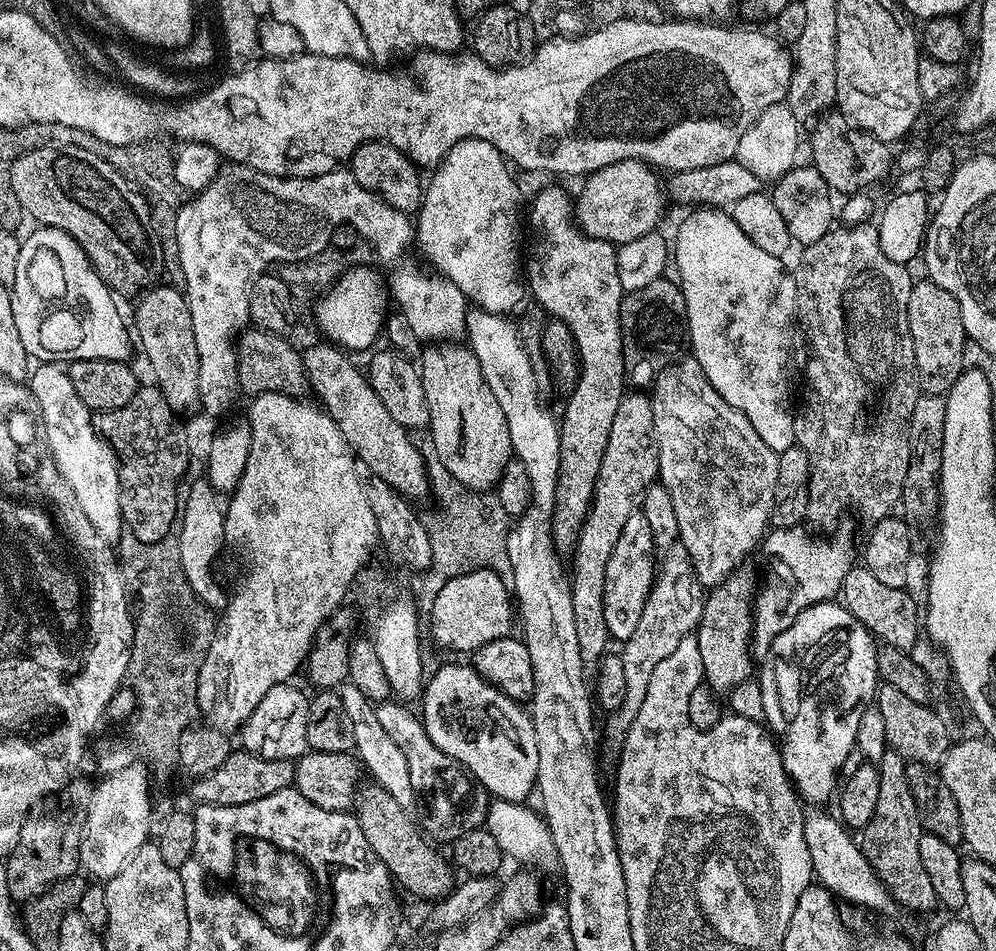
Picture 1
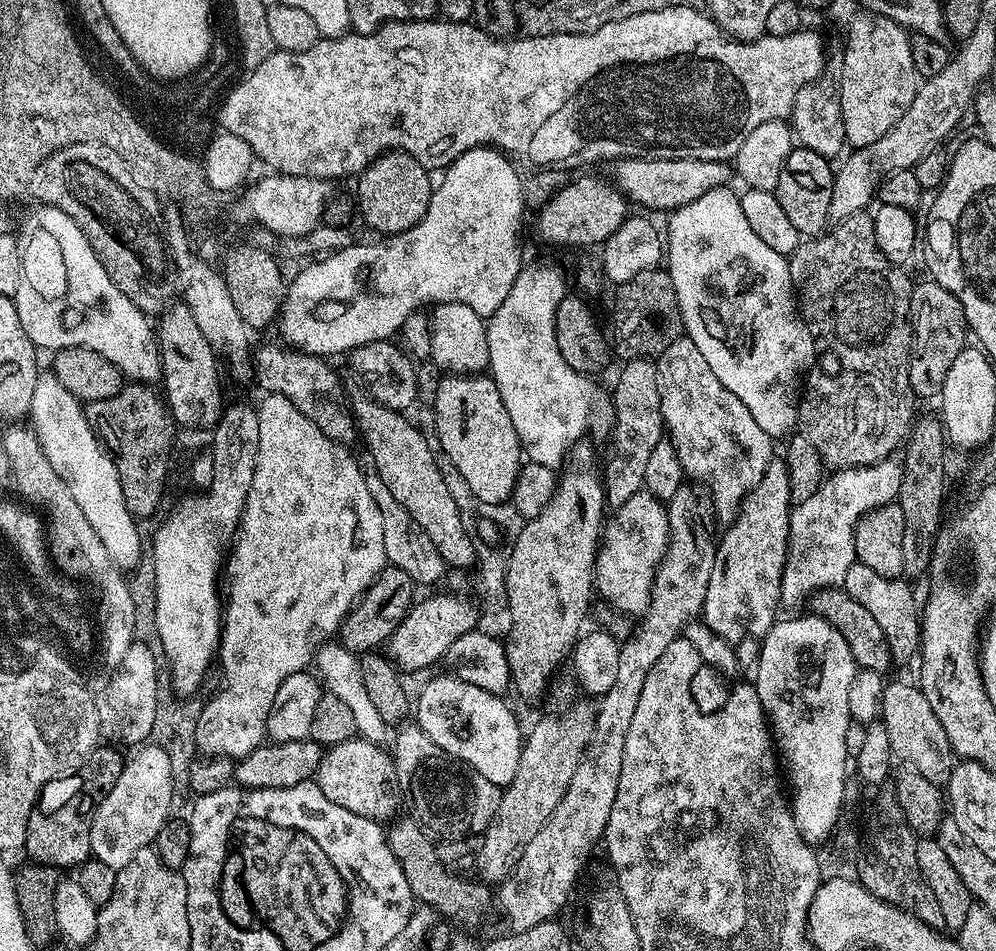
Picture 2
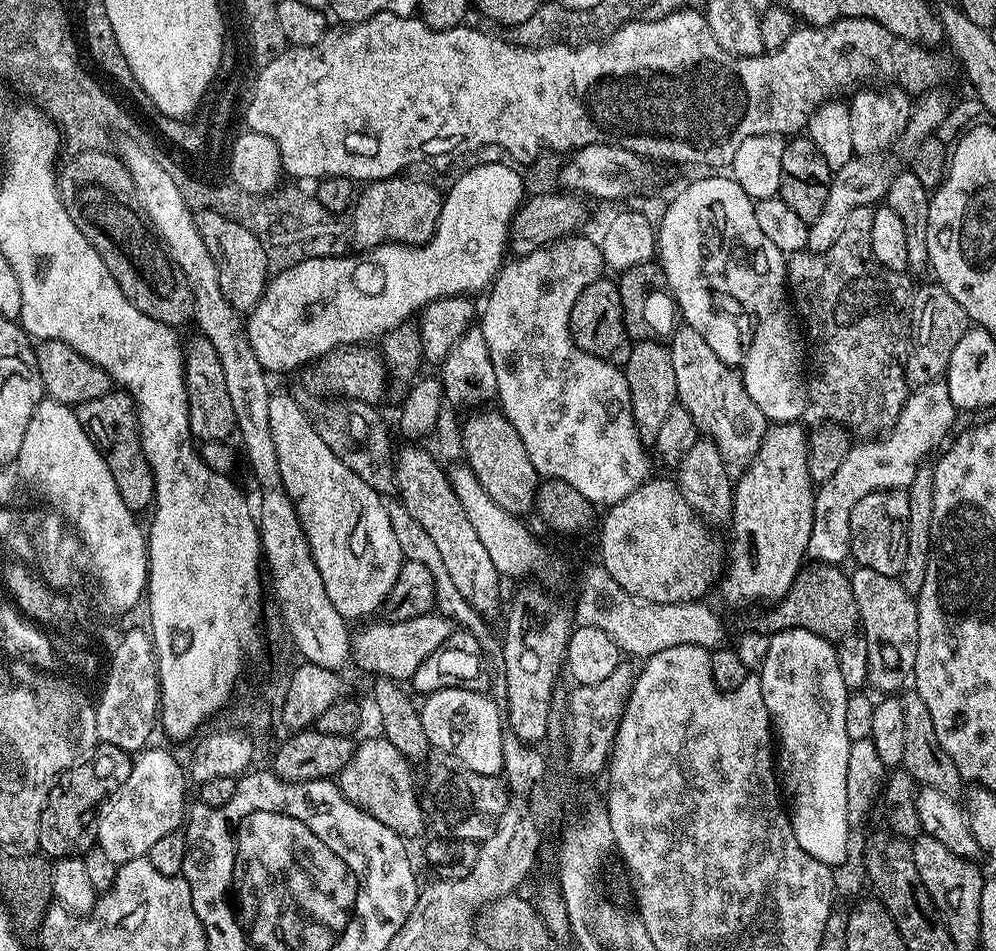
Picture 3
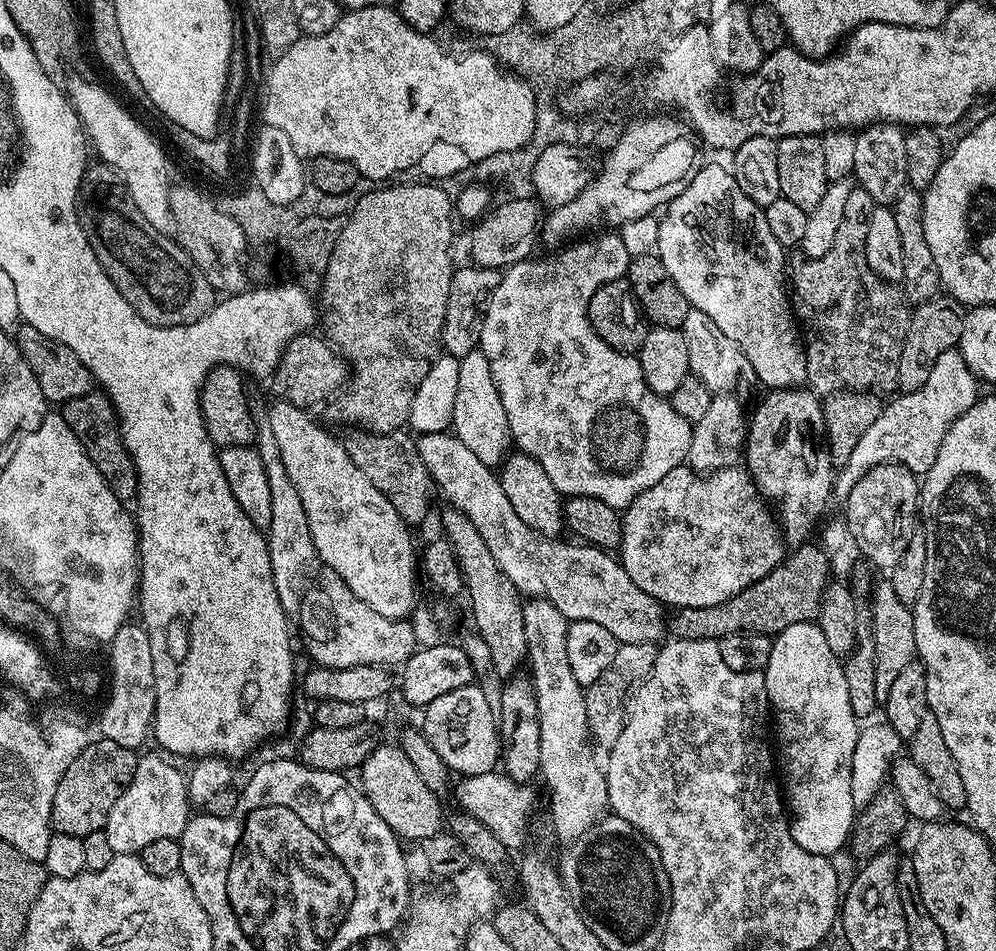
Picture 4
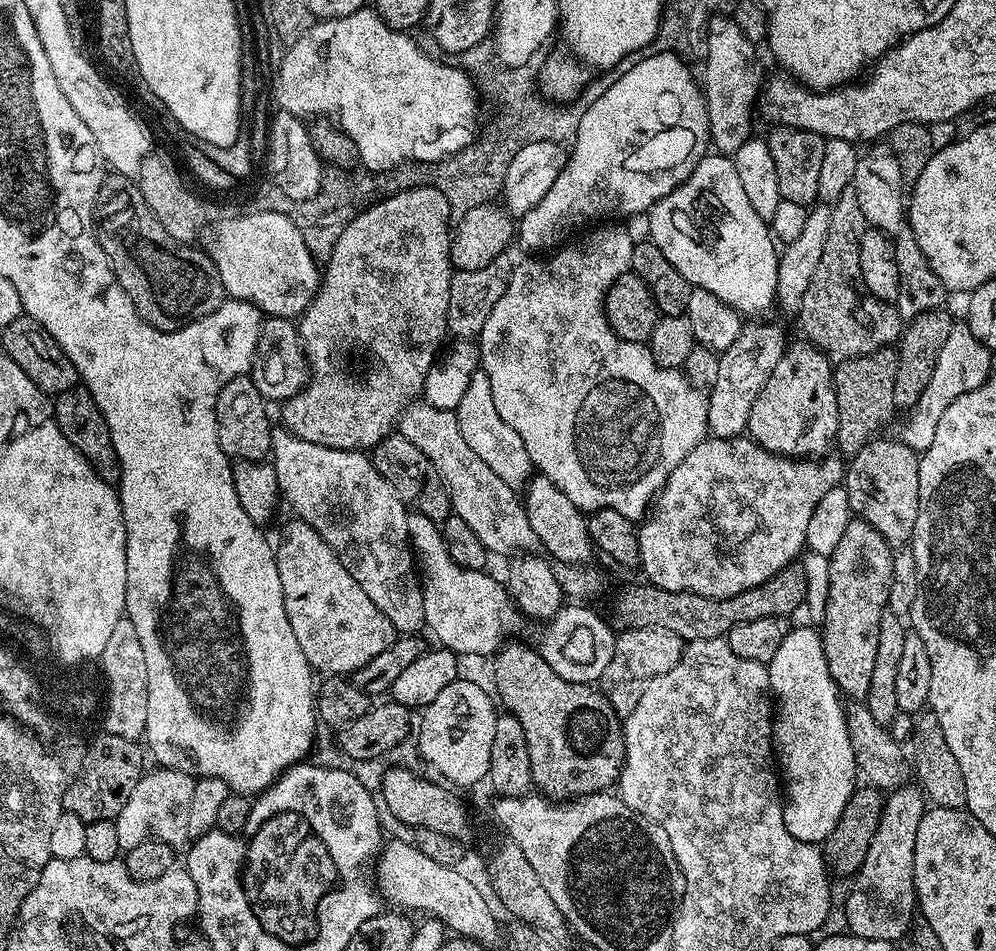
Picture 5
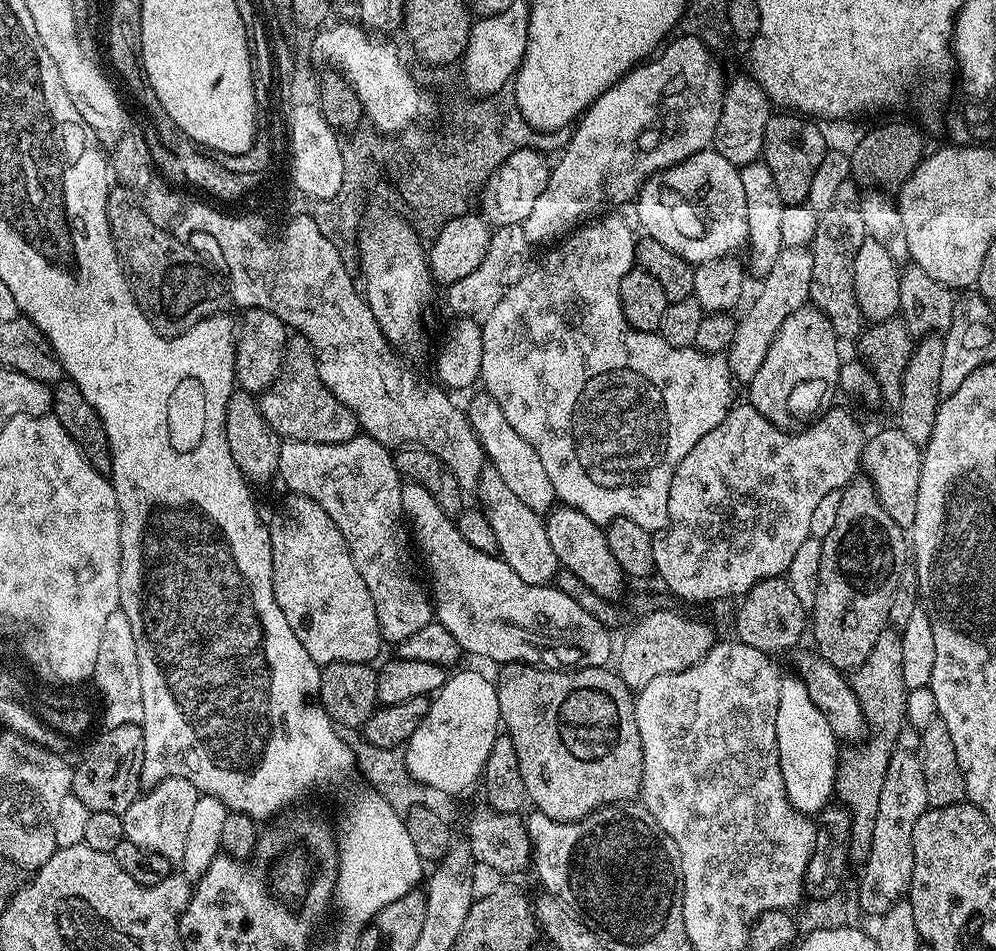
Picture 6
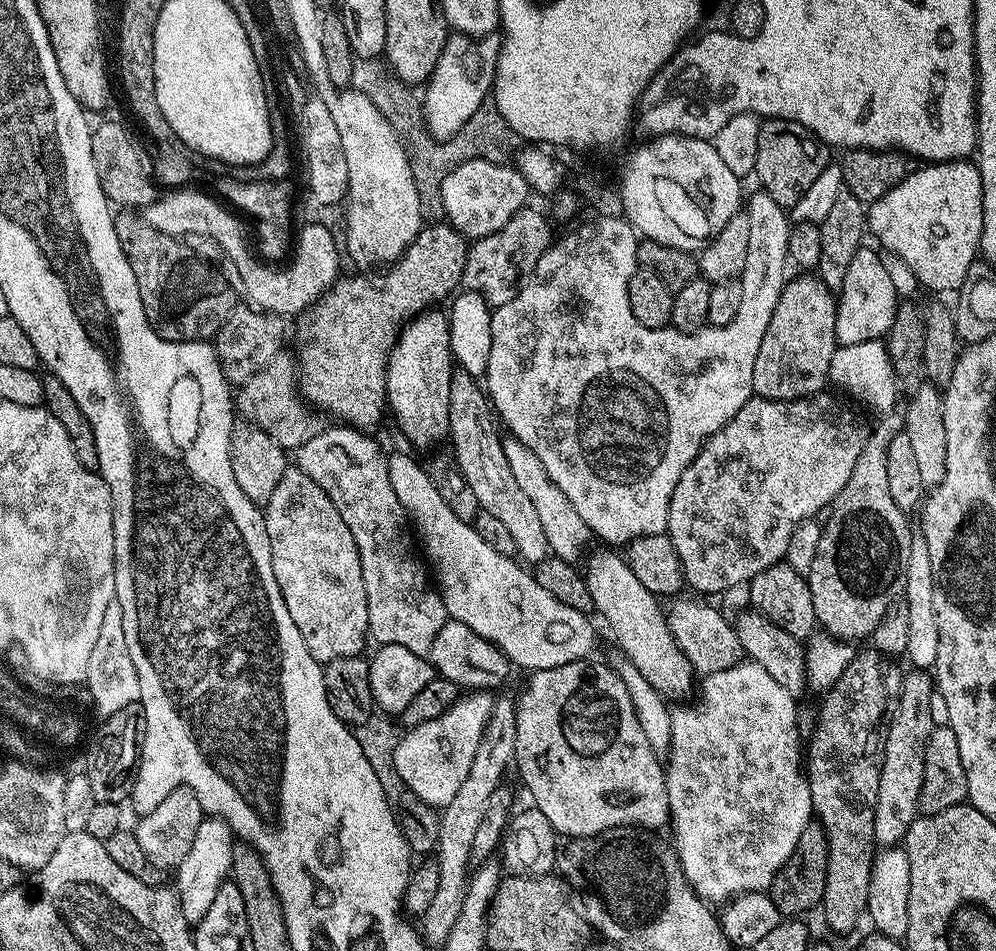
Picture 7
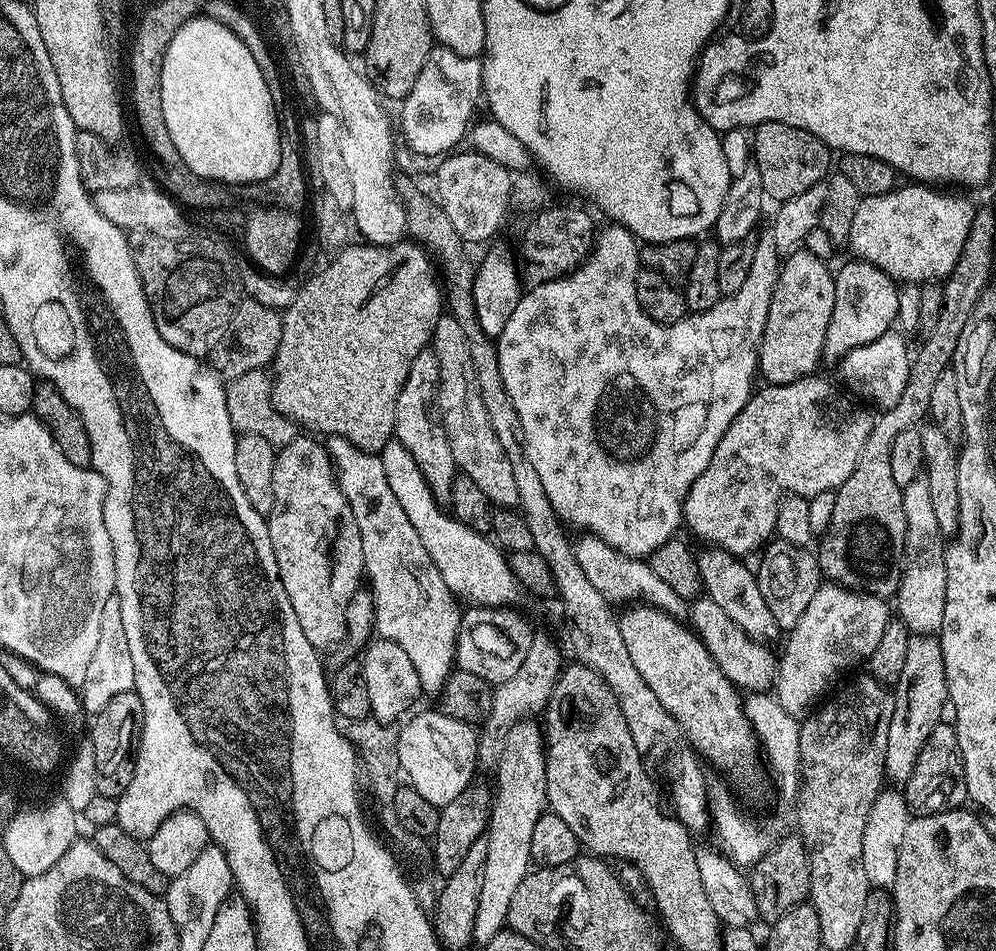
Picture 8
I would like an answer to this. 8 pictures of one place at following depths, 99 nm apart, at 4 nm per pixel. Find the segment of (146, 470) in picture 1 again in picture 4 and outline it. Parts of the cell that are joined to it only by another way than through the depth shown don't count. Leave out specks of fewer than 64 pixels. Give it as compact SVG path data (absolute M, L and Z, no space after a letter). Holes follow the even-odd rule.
M93 390L82 394L82 398L74 398L62 406L62 415L66 426L74 430L74 438L82 442L90 462L98 466L98 474L106 478L106 486L114 490L114 498L125 502L135 501L138 490L138 474L134 462L124 445L124 439L120 433L120 419L116 416L116 407L110 402L110 398L103 391Z

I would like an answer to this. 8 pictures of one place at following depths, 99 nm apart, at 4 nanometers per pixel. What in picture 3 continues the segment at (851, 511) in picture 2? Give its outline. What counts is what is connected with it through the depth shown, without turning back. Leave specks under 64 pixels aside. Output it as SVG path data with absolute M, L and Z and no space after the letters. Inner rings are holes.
M947 381L928 383L909 393L895 426L888 430L885 437L873 437L851 445L834 478L817 489L814 528L810 534L807 557L817 563L837 566L845 563L844 560L847 561L851 555L850 511L870 493L883 489L907 489L917 470L925 463L924 458L934 448L939 449L943 445L942 440L949 437L957 415Z

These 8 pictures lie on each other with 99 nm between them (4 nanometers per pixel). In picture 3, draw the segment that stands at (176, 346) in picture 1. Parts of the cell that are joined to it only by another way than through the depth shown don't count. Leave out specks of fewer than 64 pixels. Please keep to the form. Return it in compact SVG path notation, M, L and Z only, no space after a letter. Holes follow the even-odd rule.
M199 334L185 343L184 349L184 385L188 395L188 417L190 430L197 441L227 441L230 434L236 432L234 405L226 391L226 382L222 378L222 361L210 341Z

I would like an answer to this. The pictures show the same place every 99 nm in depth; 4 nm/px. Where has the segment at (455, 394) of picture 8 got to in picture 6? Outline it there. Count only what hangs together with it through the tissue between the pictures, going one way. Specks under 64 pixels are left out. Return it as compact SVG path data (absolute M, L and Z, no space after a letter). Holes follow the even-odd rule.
M485 466L481 470L478 494L482 511L488 515L490 526L494 526L494 534L498 537L500 559L507 562L510 570L514 570L514 574L518 574L522 582L551 585L561 566L550 546L550 538L546 538L545 517L539 512L530 510L530 506L522 502L522 498L516 497L510 486L502 482L498 470L494 470L491 466Z

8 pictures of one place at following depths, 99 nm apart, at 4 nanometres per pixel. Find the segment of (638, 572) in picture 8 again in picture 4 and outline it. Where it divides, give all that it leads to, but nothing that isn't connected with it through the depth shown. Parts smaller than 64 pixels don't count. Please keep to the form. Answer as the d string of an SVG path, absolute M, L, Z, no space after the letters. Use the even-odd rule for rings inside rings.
M479 350L459 357L459 362L451 431L467 449L471 449L471 453L475 453L479 461L495 469L503 464L506 455L503 448L512 444L512 435L498 386L494 386L494 374L490 374L490 362L486 362L486 354Z

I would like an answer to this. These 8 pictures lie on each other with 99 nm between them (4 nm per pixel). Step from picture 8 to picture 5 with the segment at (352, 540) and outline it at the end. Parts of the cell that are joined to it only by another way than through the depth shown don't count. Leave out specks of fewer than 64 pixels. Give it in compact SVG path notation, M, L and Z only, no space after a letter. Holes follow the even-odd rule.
M299 518L284 528L284 537L280 540L280 548L275 549L278 578L282 578L282 594L286 606L286 618L290 618L290 627L294 630L294 638L298 638L298 646L302 646L302 654L306 654L306 662L317 673L328 672L329 677L340 678L345 674L355 674L370 658L378 658L382 650L389 648L398 638L395 626L366 598L366 590L346 570L346 566L338 558L338 554L329 546L309 524Z

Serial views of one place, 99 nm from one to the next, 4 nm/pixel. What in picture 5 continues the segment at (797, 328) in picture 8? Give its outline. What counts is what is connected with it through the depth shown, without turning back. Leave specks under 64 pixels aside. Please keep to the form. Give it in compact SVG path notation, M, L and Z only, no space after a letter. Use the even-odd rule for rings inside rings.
M807 342L799 343L793 348L791 345L785 351L778 366L774 366L774 374L766 378L766 386L762 386L758 398L754 398L746 432L751 439L763 446L767 452L774 453L775 456L820 458L833 447L838 430L838 402L836 388L832 384L834 368L820 349L812 347Z

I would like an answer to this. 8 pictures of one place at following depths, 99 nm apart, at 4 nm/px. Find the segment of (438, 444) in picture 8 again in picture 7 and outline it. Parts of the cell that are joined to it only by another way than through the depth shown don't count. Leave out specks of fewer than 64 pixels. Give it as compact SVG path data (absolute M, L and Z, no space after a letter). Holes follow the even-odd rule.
M425 310L419 316L413 316L399 329L396 343L388 355L387 366L387 407L396 418L397 424L405 436L416 446L426 448L432 445L441 434L447 433L449 428L449 400L450 386L454 361L450 346L449 317L440 310Z

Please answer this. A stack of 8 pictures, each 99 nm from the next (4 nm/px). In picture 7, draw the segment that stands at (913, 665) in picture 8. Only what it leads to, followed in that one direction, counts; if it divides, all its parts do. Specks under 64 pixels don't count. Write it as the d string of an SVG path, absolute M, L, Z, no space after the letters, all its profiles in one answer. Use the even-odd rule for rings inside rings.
M908 670L904 672L902 694L898 698L898 710L886 734L882 774L878 778L878 798L874 810L874 834L877 845L899 845L904 835L908 833L908 827L918 818L924 751L934 727L932 696L934 700L934 680L927 671Z

